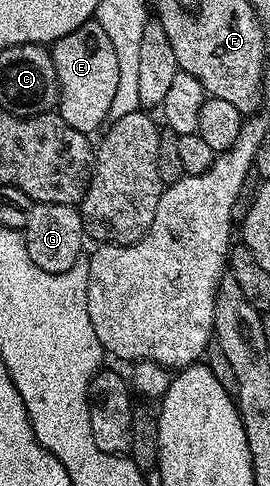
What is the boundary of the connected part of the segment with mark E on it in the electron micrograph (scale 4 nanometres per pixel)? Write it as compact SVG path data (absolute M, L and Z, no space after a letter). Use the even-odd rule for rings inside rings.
M88 22L55 41L50 49L59 83L59 116L65 118L73 130L98 133L108 123L109 106L113 106L119 81L117 54L113 51L113 42L109 42L109 34L105 34L100 24Z

